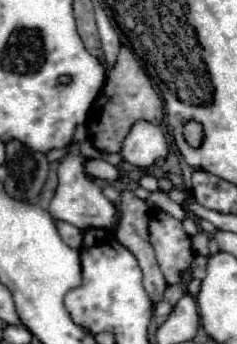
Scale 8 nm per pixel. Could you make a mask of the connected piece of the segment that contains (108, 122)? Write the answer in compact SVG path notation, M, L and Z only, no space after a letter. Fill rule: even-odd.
M122 48L118 54L116 66L108 72L106 86L102 94L96 98L94 106L90 108L90 114L86 118L88 128L88 140L106 152L118 152L122 146L122 140L126 138L130 126L136 120L148 120L152 124L160 124L164 118L164 104L156 90L152 88L152 82L148 74L142 70L138 60L128 48Z

